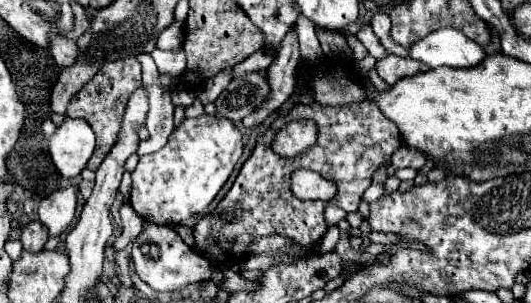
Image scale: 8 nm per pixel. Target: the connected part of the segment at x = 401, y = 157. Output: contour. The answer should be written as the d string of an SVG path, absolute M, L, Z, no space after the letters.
M401 146L397 152L393 152L391 156L391 166L393 168L415 168L415 170L421 170L423 164L427 162L425 154L421 150L415 150L415 148L409 148L409 146Z

